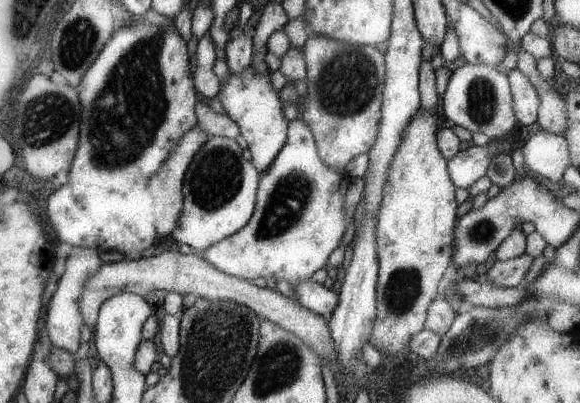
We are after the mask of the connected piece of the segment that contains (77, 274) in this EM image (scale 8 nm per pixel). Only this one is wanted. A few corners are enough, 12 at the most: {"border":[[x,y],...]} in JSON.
{"border":[[70,246],[46,308],[50,344],[75,355],[84,325],[76,303],[103,263]]}

